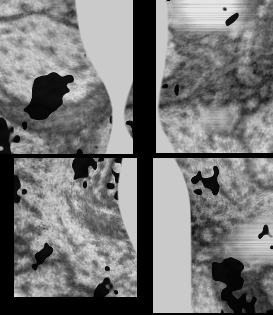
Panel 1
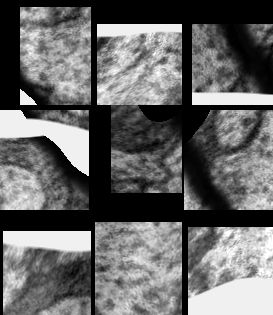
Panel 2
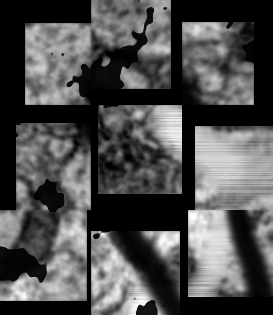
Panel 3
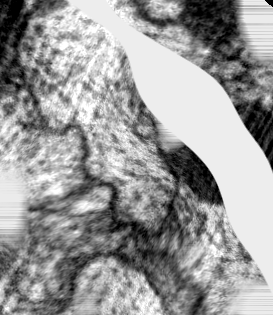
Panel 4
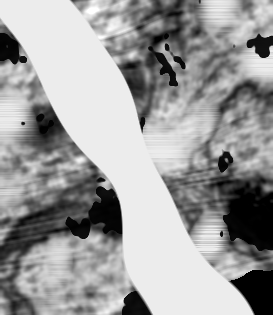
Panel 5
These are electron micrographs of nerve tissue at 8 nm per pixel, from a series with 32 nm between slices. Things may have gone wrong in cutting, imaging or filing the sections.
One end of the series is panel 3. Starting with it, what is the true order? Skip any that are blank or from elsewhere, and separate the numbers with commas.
3, 4, 5, 1, 2

